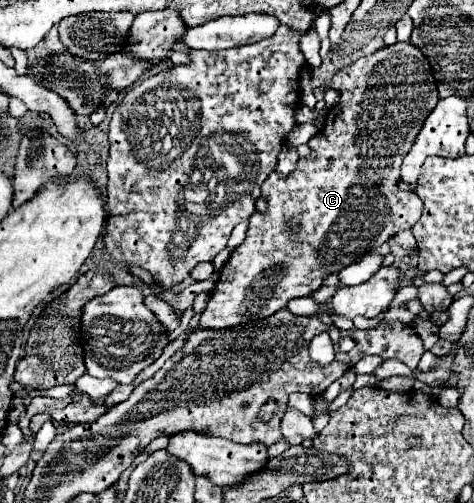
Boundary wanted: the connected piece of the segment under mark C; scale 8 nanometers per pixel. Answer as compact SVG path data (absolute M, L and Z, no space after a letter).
M409 42L385 46L341 68L331 78L329 88L341 92L339 102L327 112L323 128L307 142L311 154L301 156L289 176L273 172L263 182L261 194L267 198L269 210L265 214L255 212L249 218L251 224L243 244L231 252L219 272L217 286L201 314L201 328L229 328L271 316L285 308L291 298L309 296L321 288L325 276L337 274L345 266L361 260L373 248L387 242L393 234L409 230L421 218L423 202L417 194L397 188L401 162L411 150L429 110L439 102L437 84L421 50Z

